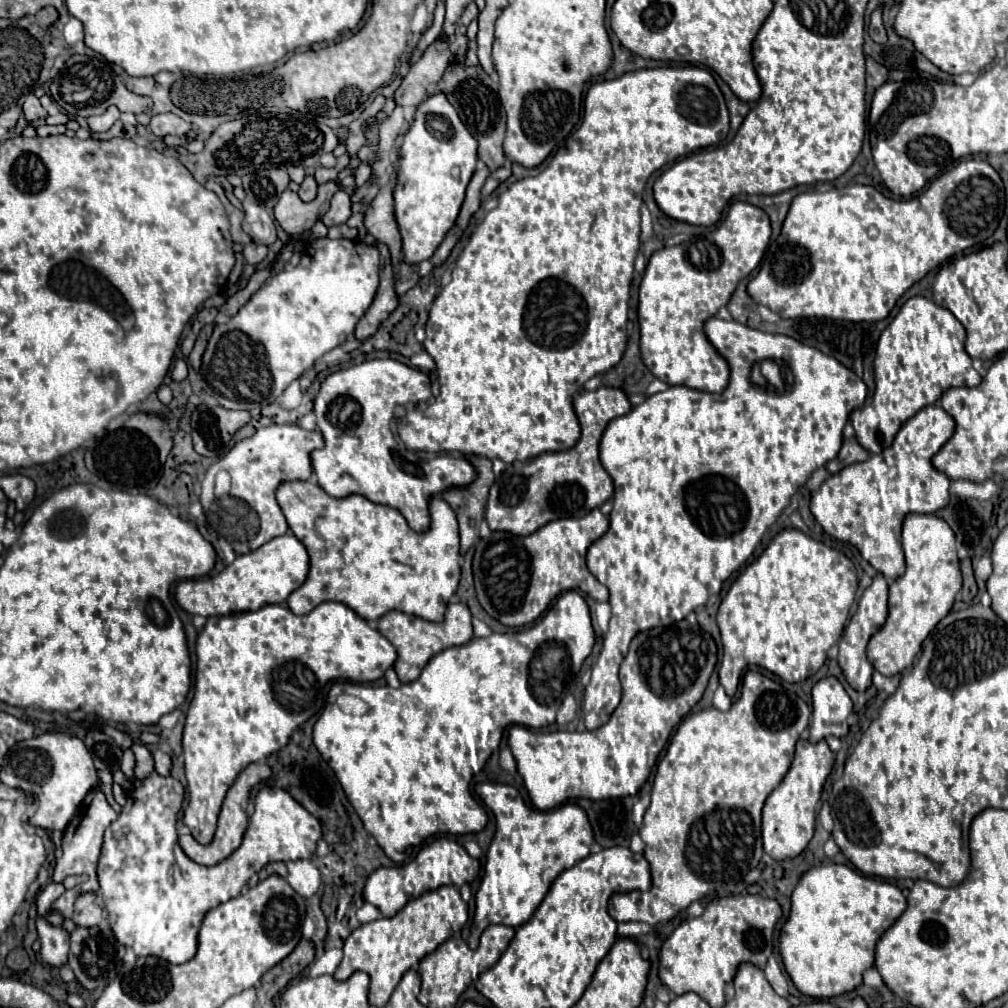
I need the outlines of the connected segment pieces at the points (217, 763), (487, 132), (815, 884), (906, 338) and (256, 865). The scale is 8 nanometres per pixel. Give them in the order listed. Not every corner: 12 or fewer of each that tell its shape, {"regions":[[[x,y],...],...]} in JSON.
{"regions":[[[351,607],[209,617],[183,727],[183,823],[377,681],[395,647]],[[449,63],[443,93],[491,169],[505,163],[505,111],[481,67]],[[847,865],[805,871],[779,953],[817,999],[859,987],[907,901]],[[921,295],[879,337],[869,453],[943,391],[977,387],[965,327]],[[263,787],[213,867],[177,843],[185,789],[127,791],[97,863],[115,939],[179,965],[205,913],[273,861],[311,859],[319,821]]]}

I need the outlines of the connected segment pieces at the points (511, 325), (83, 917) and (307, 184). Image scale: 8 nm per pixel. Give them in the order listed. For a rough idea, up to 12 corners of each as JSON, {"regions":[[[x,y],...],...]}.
{"regions":[[[705,67],[597,81],[435,297],[415,451],[573,447],[651,173],[729,131]],[[93,893],[75,901],[71,919],[77,927],[95,927],[103,909],[95,905]],[[305,177],[297,193],[303,201],[313,201],[317,195],[315,177]]]}

